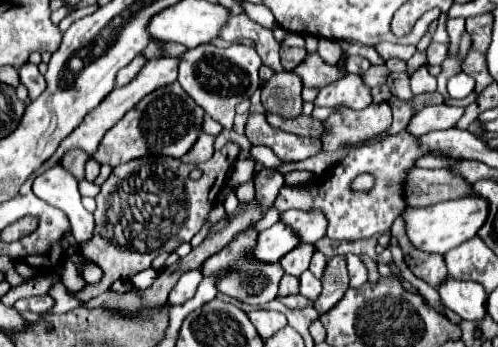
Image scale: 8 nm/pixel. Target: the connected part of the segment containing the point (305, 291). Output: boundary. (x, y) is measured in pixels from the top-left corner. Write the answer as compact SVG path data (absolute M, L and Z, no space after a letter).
M305 270L305 274L299 276L299 292L303 296L307 296L311 302L315 302L321 294L321 282L317 278L313 278L313 274L309 274L309 270Z

